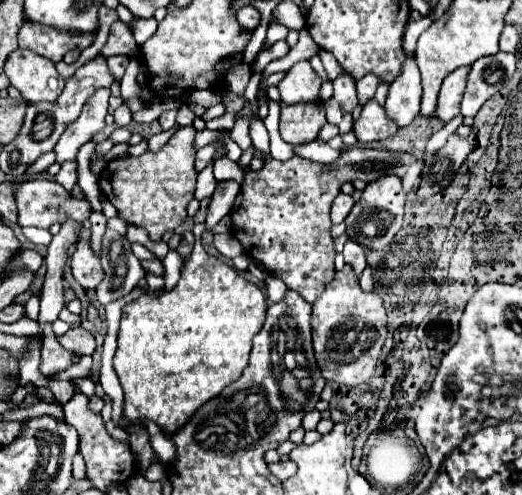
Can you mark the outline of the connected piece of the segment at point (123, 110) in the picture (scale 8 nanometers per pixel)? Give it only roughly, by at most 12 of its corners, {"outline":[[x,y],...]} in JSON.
{"outline":[[126,102],[114,110],[118,126],[126,126],[132,120],[132,110]]}

